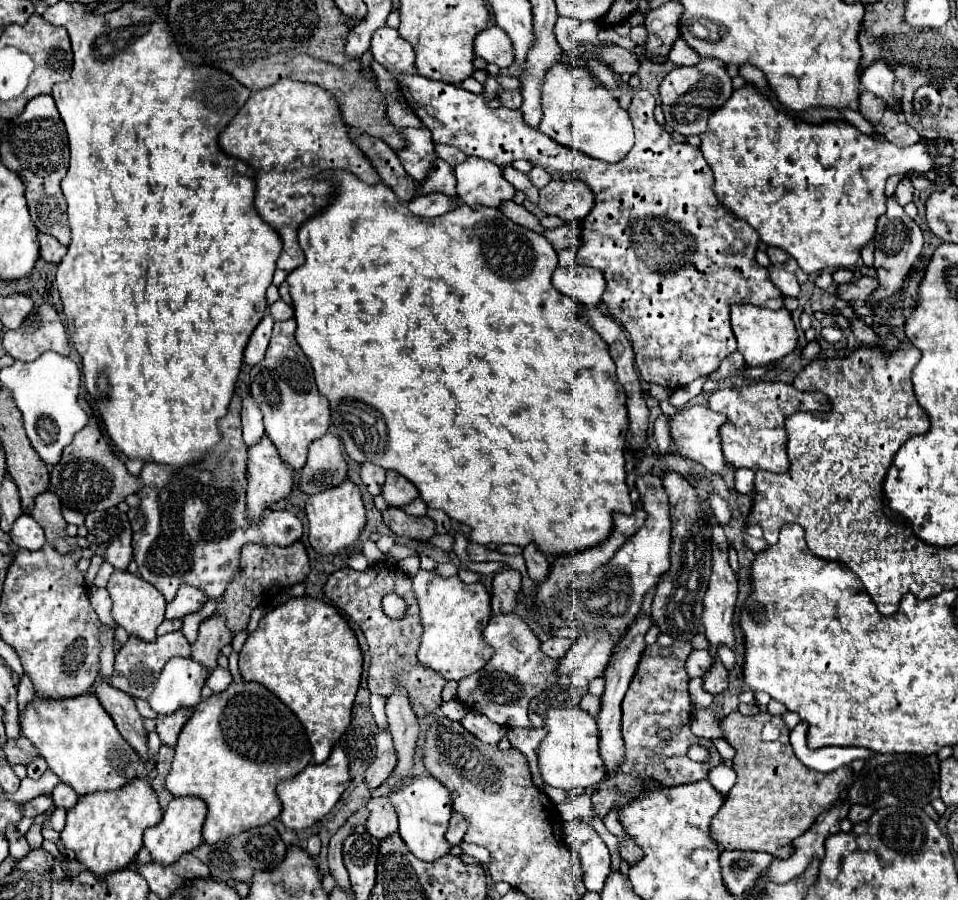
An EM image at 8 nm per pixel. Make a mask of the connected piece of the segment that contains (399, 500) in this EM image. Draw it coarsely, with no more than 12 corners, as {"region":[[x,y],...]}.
{"region":[[388,471],[382,497],[392,507],[404,507],[418,489],[400,473]]}

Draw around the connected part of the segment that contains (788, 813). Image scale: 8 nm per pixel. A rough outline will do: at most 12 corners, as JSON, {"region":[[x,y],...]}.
{"region":[[770,713],[720,721],[738,779],[712,817],[722,849],[792,853],[852,771],[814,773]]}

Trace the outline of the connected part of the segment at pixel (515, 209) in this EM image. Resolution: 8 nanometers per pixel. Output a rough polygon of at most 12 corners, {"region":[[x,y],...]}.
{"region":[[514,201],[500,205],[508,219],[536,233],[542,231],[532,213]]}

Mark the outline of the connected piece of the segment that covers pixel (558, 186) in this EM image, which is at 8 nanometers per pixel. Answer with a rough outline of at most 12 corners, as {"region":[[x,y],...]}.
{"region":[[578,179],[540,189],[546,215],[582,221],[594,207],[590,187]]}

